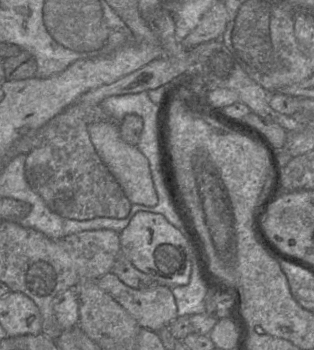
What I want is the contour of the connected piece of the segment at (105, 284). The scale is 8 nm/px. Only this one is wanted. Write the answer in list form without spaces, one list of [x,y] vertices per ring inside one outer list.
[[[108,272],[97,280],[97,285],[118,302],[144,329],[158,332],[177,317],[177,305],[171,288],[158,285],[154,288],[134,289],[125,285],[115,274]]]

